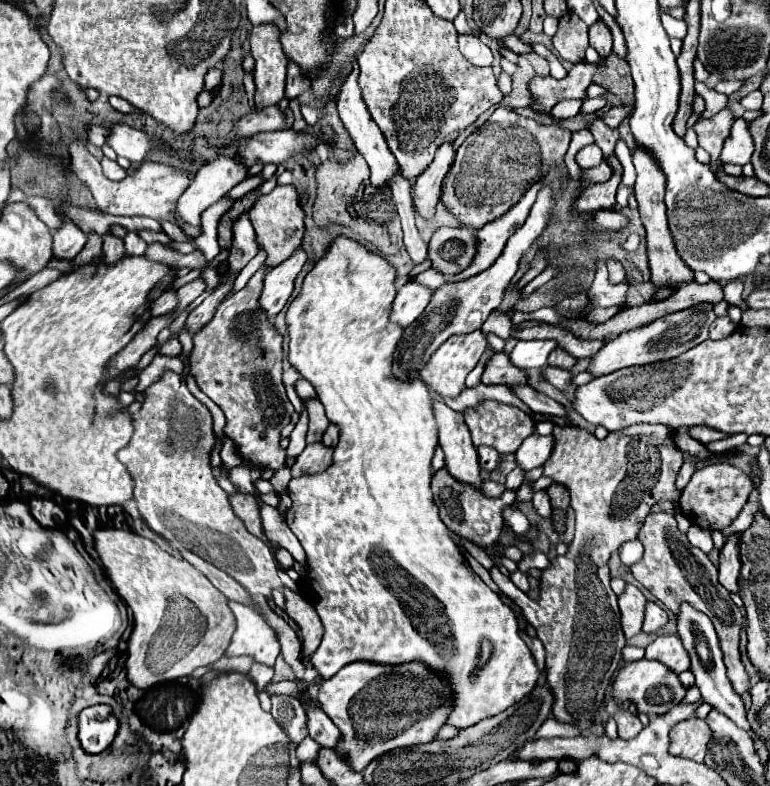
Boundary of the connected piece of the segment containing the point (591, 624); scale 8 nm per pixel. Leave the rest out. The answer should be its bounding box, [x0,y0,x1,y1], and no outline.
[490,423,686,733]

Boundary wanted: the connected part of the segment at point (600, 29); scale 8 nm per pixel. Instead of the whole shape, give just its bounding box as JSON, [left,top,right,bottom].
[590,19,612,57]

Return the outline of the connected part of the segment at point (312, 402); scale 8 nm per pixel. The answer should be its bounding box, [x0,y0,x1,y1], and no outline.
[306,399,330,443]

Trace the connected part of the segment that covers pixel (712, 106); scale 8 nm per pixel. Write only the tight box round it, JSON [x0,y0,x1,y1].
[696,83,728,117]

